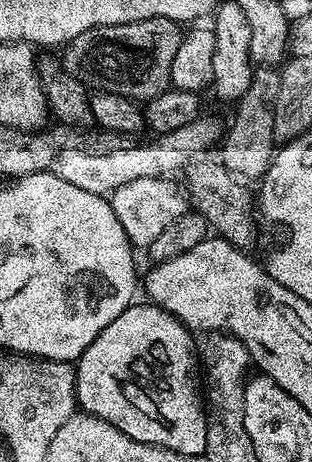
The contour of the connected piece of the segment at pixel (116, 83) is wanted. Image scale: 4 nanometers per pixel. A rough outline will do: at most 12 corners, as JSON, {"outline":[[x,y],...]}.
{"outline":[[179,21],[102,24],[60,59],[87,89],[145,102],[171,87]]}

